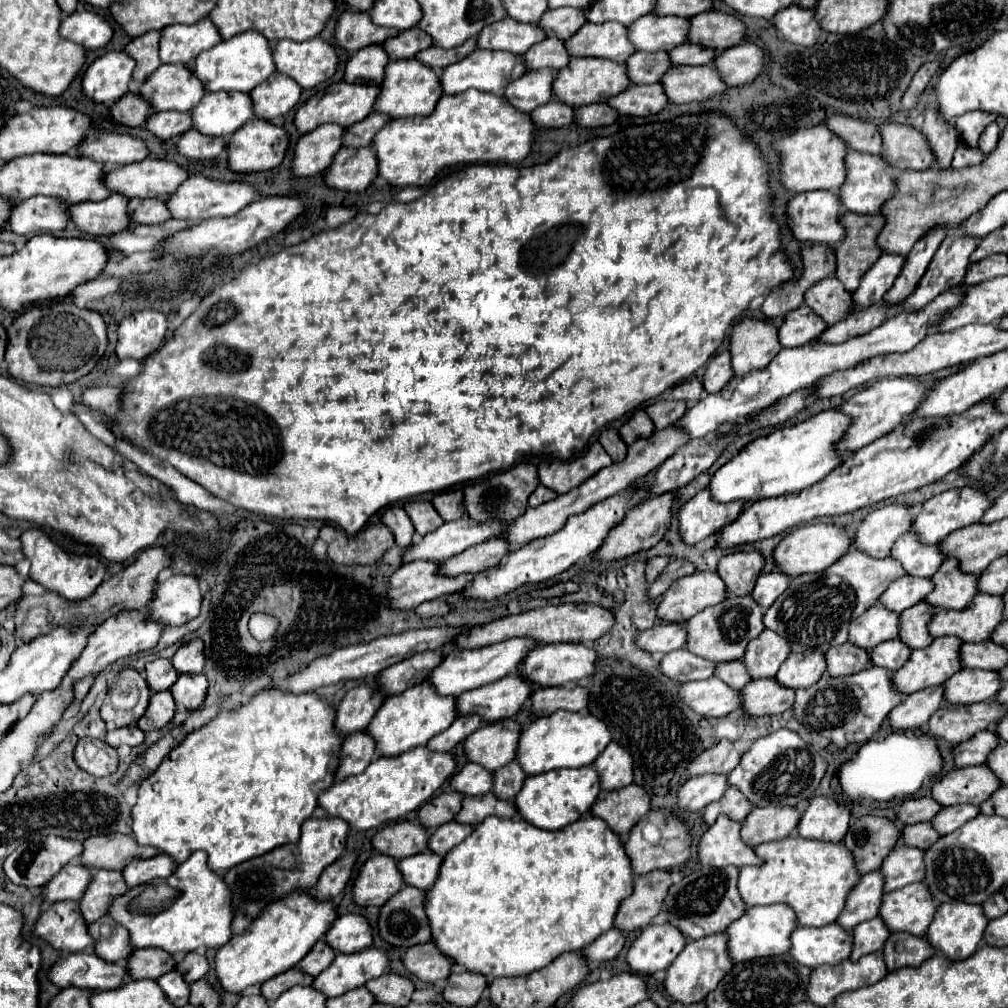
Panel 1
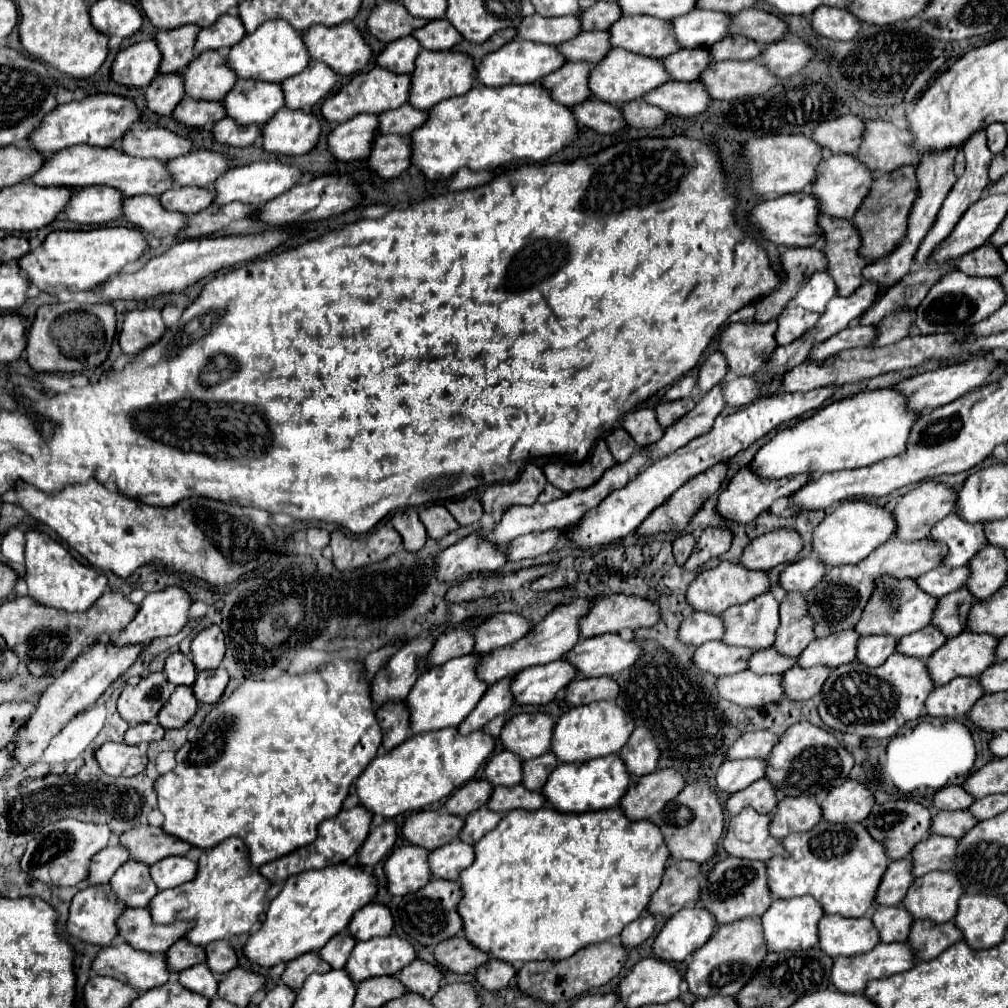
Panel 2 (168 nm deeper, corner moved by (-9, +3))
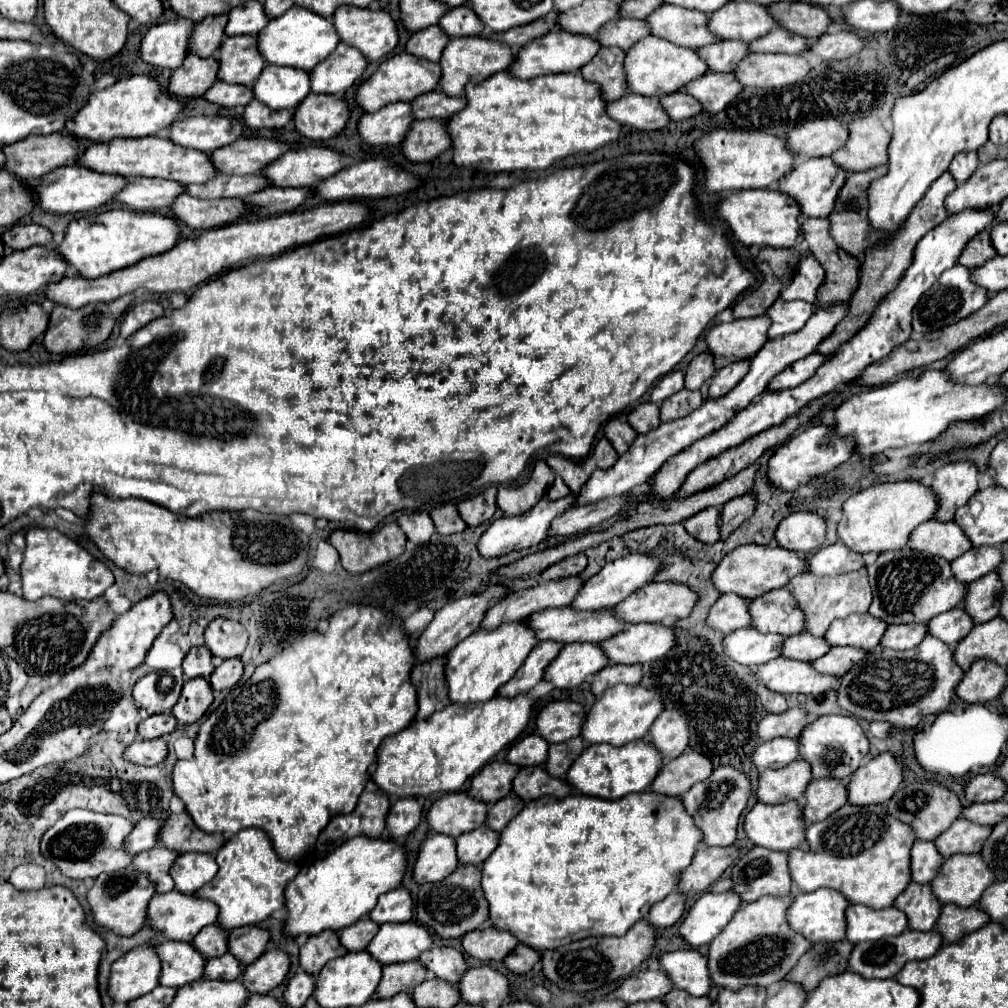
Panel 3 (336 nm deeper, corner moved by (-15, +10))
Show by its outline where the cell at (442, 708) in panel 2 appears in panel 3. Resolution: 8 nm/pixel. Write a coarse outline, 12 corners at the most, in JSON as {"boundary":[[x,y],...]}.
{"boundary":[[522,620],[446,654],[448,702],[494,698],[536,638]]}

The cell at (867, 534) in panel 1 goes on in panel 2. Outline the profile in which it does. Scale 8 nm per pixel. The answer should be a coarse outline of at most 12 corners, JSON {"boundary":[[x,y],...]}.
{"boundary":[[924,481],[894,509],[900,539],[924,539],[956,489]]}

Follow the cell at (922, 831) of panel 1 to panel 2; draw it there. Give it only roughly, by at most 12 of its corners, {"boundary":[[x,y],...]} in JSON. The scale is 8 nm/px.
{"boundary":[[940,811],[932,833],[964,837],[978,819],[970,811]]}

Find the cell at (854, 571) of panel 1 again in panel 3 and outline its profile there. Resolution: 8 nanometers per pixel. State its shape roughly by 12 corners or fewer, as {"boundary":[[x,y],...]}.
{"boundary":[[928,520],[908,548],[952,562],[972,546],[956,524]]}

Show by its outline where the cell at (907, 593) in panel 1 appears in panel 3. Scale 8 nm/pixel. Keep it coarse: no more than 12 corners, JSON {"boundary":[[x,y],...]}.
{"boundary":[[982,546],[950,562],[962,584],[994,572],[1002,562],[998,548]]}

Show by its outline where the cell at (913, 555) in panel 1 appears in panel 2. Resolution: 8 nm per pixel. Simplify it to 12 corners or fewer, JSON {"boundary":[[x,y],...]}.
{"boundary":[[958,513],[936,523],[930,537],[950,549],[944,565],[968,565],[988,543],[986,523]]}

